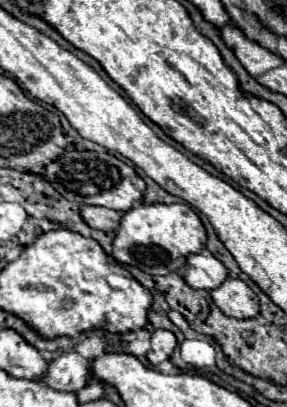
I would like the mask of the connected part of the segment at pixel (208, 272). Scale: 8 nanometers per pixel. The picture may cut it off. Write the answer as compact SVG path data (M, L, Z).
M194 253L186 261L184 281L192 289L216 289L228 277L228 269L214 255L198 255Z

